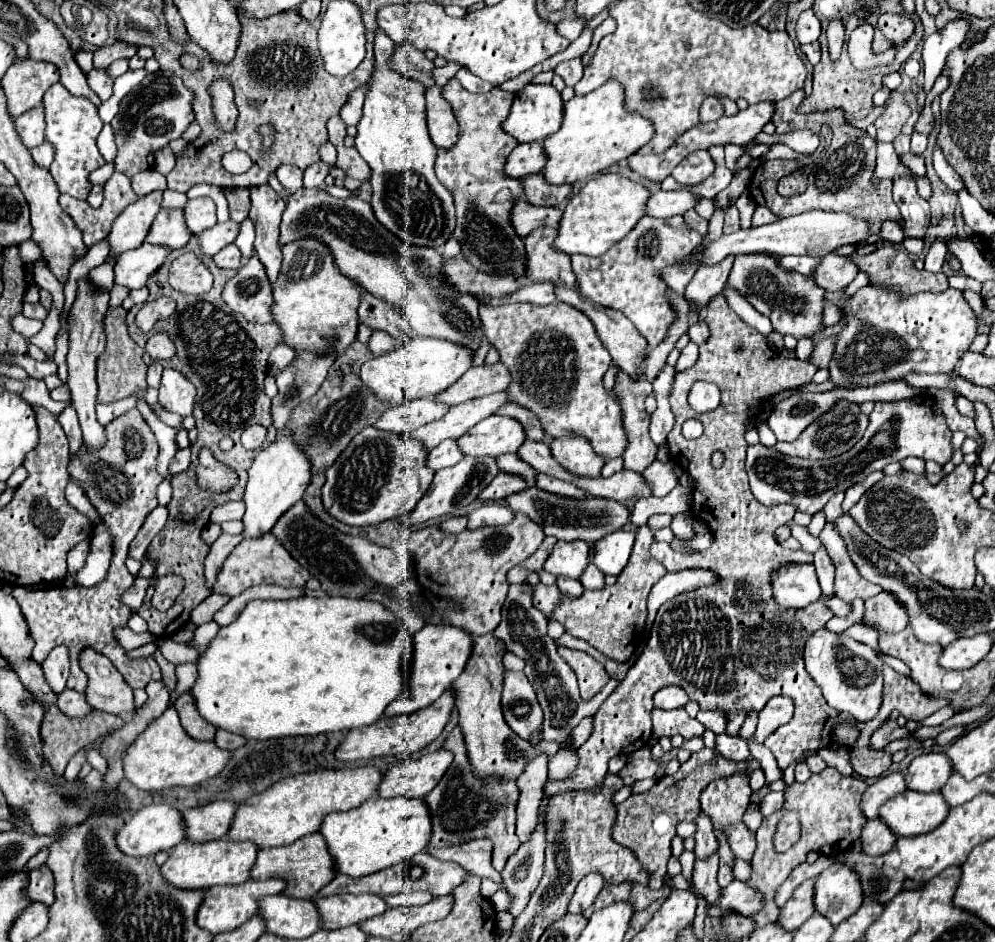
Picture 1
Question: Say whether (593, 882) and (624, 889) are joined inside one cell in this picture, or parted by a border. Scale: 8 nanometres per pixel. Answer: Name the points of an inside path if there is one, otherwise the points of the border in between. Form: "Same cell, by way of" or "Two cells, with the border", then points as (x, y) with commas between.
Two cells, with the border (583, 913), (586, 909), (588, 909), (588, 907), (591, 907), (594, 904), (596, 897), (598, 897), (600, 891), (604, 888), (605, 883)

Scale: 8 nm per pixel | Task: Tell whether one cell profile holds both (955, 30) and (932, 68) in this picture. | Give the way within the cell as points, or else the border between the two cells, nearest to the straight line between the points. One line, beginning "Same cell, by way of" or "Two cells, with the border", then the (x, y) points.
Same cell, by way of (942, 49)

